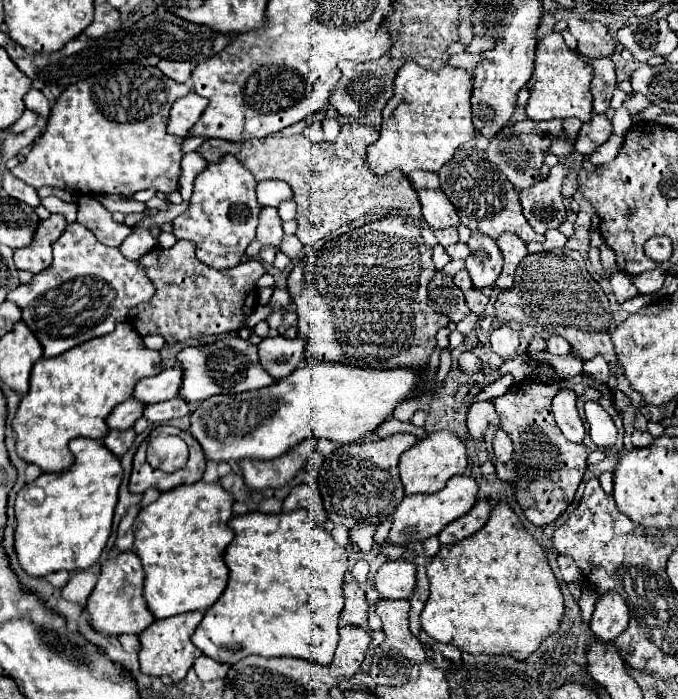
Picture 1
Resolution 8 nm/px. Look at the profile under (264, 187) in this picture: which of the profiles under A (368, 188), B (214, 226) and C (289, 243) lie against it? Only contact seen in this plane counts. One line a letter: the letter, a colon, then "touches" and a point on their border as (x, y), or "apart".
A: touches (281, 180)
B: touches (256, 195)
C: apart

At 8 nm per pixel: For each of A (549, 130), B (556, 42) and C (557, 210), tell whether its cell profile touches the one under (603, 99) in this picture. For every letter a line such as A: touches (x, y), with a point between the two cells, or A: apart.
A: apart
B: touches (590, 87)
C: apart

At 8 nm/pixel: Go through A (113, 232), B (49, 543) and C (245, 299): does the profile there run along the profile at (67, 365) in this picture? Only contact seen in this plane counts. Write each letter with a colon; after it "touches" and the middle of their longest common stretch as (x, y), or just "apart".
A: apart
B: touches (72, 453)
C: touches (134, 328)

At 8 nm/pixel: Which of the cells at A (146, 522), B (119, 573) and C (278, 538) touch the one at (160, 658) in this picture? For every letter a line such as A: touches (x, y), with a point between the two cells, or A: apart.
A: touches (179, 614)
B: touches (146, 628)
C: touches (193, 633)

